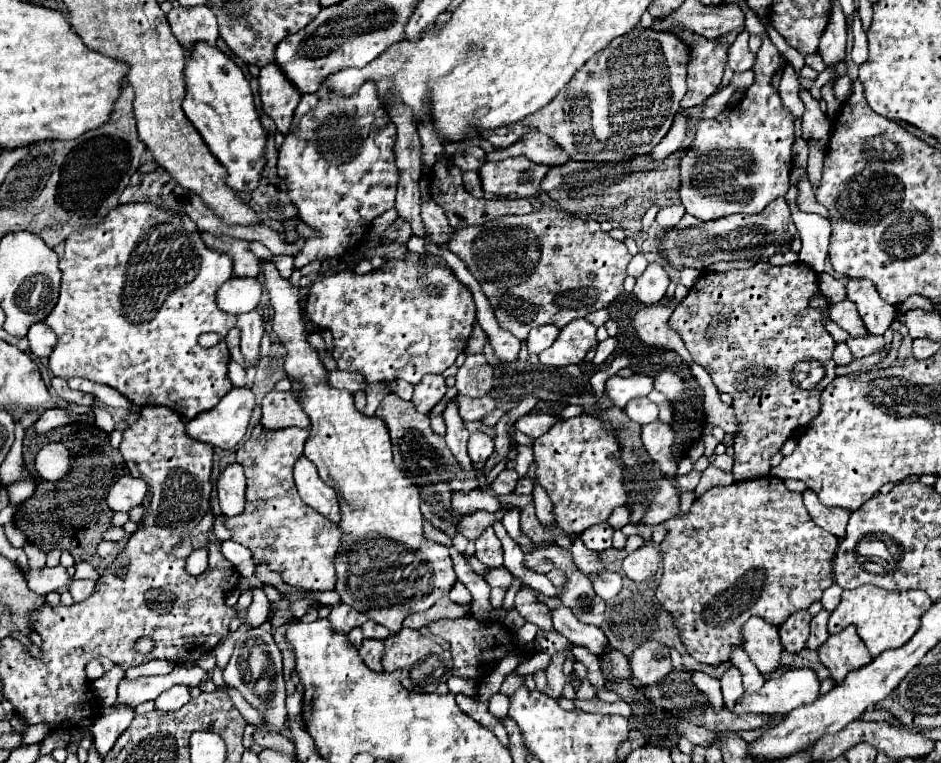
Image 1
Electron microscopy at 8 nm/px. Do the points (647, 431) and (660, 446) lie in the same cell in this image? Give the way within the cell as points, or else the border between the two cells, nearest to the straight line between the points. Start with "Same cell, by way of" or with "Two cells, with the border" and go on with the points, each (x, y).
Same cell, by way of (651, 441)

